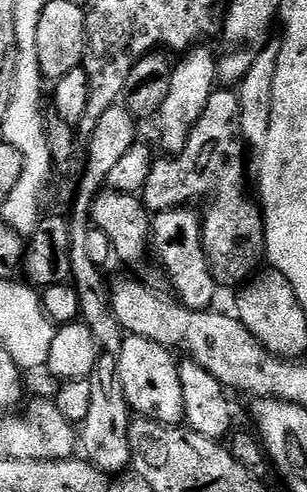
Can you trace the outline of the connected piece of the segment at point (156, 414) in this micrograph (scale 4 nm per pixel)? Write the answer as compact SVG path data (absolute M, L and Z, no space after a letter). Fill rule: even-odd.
M124 335L121 346L121 386L123 387L123 397L127 399L128 406L132 413L140 417L156 420L158 424L178 424L184 423L185 398L181 394L181 378L179 377L179 364L174 360L172 353L153 342L149 338L140 336Z

